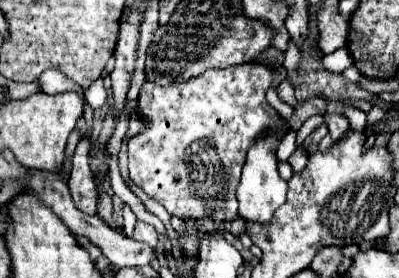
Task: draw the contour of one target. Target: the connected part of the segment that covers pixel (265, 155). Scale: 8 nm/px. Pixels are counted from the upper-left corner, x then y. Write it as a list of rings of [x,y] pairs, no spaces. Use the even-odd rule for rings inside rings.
[[[268,136],[258,140],[250,150],[248,150],[248,160],[242,168],[242,180],[240,186],[236,190],[238,194],[238,202],[240,202],[240,210],[238,214],[248,222],[248,224],[268,224],[276,212],[276,208],[280,208],[286,200],[286,182],[280,178],[278,174],[278,158],[276,158],[276,148],[278,142],[276,138]]]

